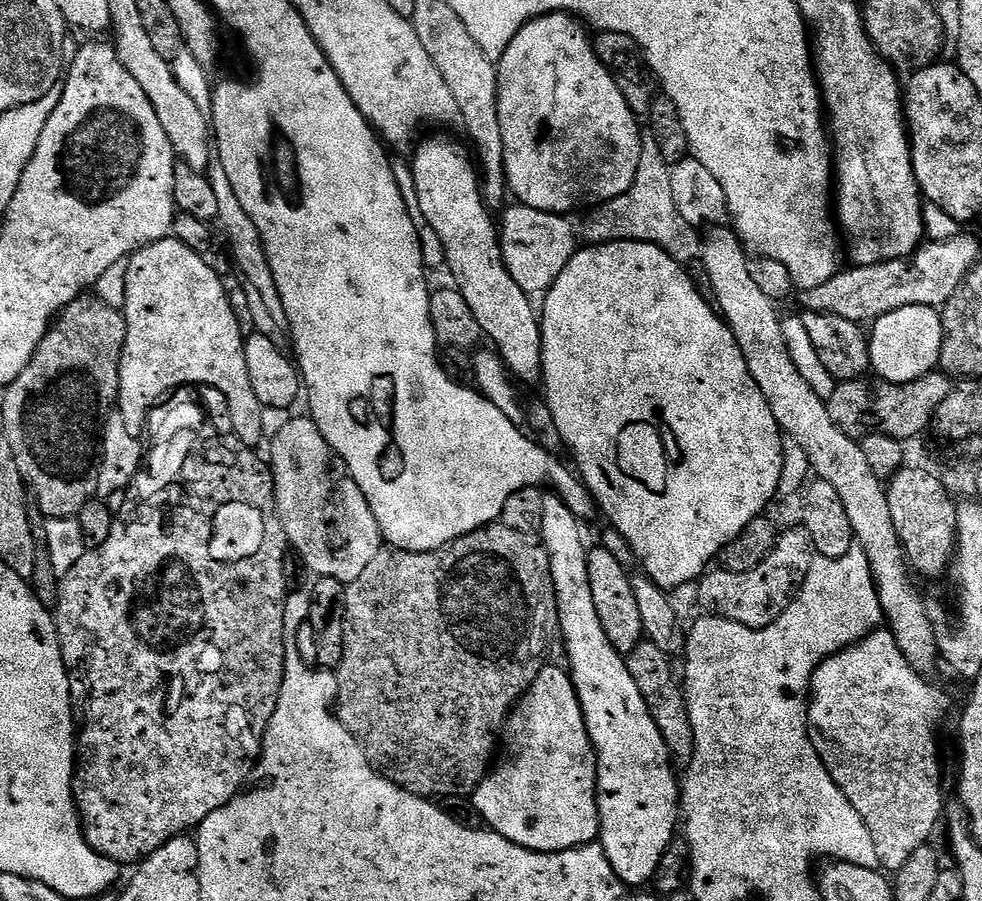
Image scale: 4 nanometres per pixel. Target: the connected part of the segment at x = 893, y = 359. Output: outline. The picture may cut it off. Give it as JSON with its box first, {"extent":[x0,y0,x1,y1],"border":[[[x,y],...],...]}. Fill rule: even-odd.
{"extent":[868,306,944,384],"border":[[[902,306],[902,310],[894,310],[871,325],[868,336],[868,353],[872,355],[871,371],[879,379],[895,384],[914,382],[927,372],[937,371],[943,342],[944,321],[937,309],[930,306]]]}

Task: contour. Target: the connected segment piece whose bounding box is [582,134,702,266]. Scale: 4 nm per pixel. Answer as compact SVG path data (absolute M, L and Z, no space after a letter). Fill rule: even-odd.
M648 134L644 136L644 141L642 142L642 158L638 158L638 174L634 174L634 182L630 186L630 190L626 190L626 194L622 194L618 198L613 200L605 200L604 203L595 205L591 209L592 212L584 220L584 232L582 228L582 236L584 236L589 245L595 246L598 244L609 244L610 242L642 242L643 244L653 244L658 246L666 254L670 254L670 258L674 258L679 264L685 266L691 266L700 260L700 249L702 247L702 236L697 229L692 227L690 222L686 222L686 218L682 218L682 214L678 214L678 206L674 206L674 189L670 186L670 174L672 173L671 167L662 158L662 150L658 150L658 142L654 142L652 135Z

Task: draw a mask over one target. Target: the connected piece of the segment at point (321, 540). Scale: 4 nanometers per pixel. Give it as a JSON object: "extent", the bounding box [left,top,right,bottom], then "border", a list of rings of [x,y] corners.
{"extent":[271,415,382,586],"border":[[[297,415],[286,427],[274,437],[271,437],[272,460],[272,481],[276,491],[276,513],[280,515],[280,521],[284,532],[288,536],[288,543],[291,551],[313,572],[313,577],[338,578],[347,586],[354,582],[366,570],[367,564],[374,559],[374,554],[382,546],[380,527],[374,518],[374,510],[370,510],[370,502],[358,490],[358,482],[348,472],[344,461],[333,452],[326,442],[322,430],[307,415]]]}

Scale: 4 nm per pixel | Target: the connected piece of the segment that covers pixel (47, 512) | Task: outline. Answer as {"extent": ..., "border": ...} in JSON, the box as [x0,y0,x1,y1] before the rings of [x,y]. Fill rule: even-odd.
{"extent":[2,294,126,520],"border":[[[94,294],[79,296],[74,302],[65,306],[64,311],[56,317],[48,333],[42,338],[38,350],[32,361],[18,374],[18,378],[11,386],[3,389],[4,396],[4,428],[2,435],[10,442],[10,450],[14,450],[14,458],[18,462],[18,470],[22,474],[24,483],[30,493],[31,499],[40,507],[41,517],[53,520],[54,518],[79,517],[82,506],[90,502],[96,496],[98,490],[98,478],[100,477],[100,462],[104,458],[104,428],[108,425],[108,418],[112,415],[120,399],[120,363],[124,353],[126,342],[126,322],[123,311],[114,306],[106,306]]]}

